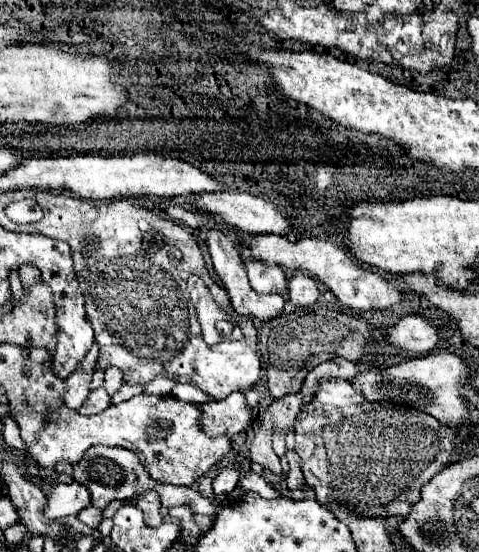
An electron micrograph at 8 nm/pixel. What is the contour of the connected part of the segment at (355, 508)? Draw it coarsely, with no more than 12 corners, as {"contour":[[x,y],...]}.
{"contour":[[321,385],[295,427],[321,505],[407,517],[455,431]]}

